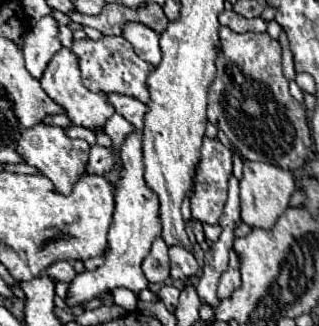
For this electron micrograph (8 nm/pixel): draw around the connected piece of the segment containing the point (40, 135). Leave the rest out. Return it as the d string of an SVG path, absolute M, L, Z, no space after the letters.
M38 123L30 129L26 129L20 137L20 143L16 147L18 155L28 163L34 165L42 175L46 175L48 179L54 181L56 191L68 195L74 187L74 183L84 175L86 171L86 163L88 163L88 153L90 153L90 145L84 139L72 139L66 135L66 131L58 125L46 125L46 123Z

